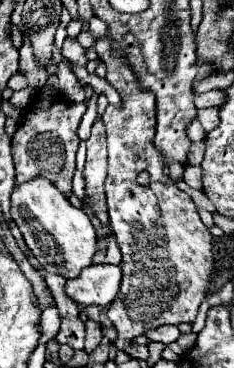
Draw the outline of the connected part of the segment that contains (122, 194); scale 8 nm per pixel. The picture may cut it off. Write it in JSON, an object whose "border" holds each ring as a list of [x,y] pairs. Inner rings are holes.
{"border":[[[92,16],[88,26],[94,36],[100,36],[94,44],[94,50],[108,66],[106,80],[122,98],[120,106],[106,108],[102,120],[108,140],[108,212],[112,232],[122,252],[122,284],[106,316],[118,330],[118,350],[124,350],[134,336],[144,334],[148,328],[194,322],[214,270],[212,234],[202,224],[190,196],[178,190],[176,184],[162,172],[164,156],[154,146],[154,94],[138,86],[136,74],[126,62],[126,56],[118,54],[112,46],[106,22],[102,22],[98,16]],[[140,172],[150,174],[148,184],[136,182]]]}

